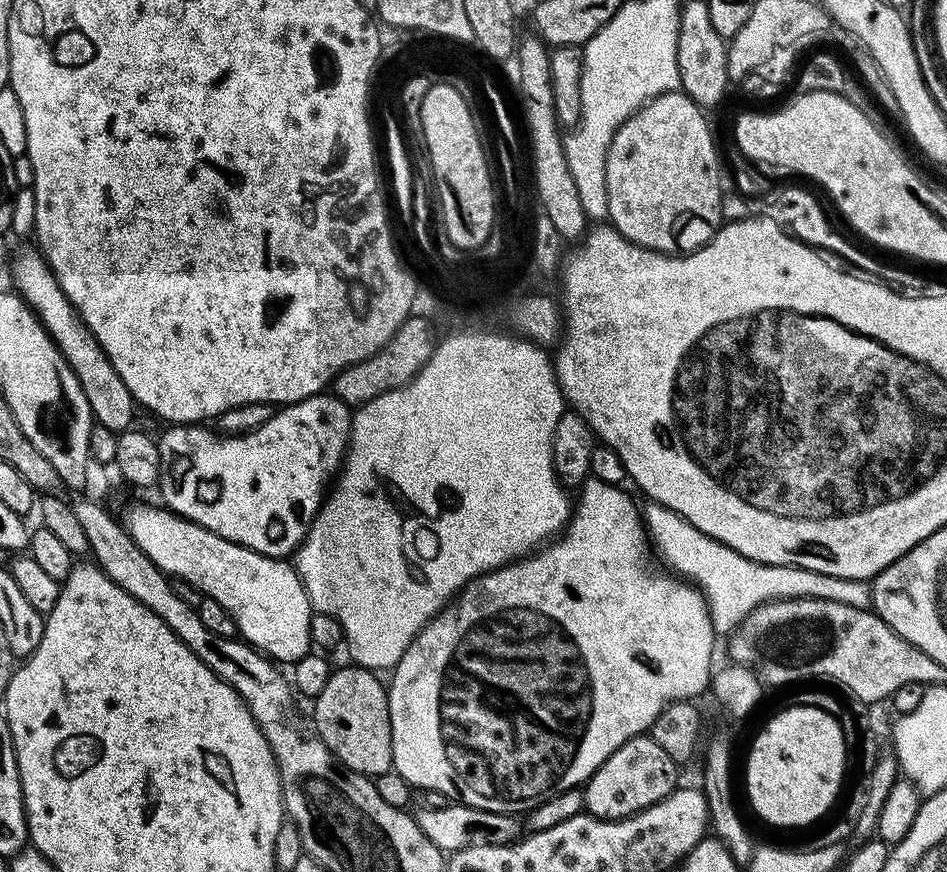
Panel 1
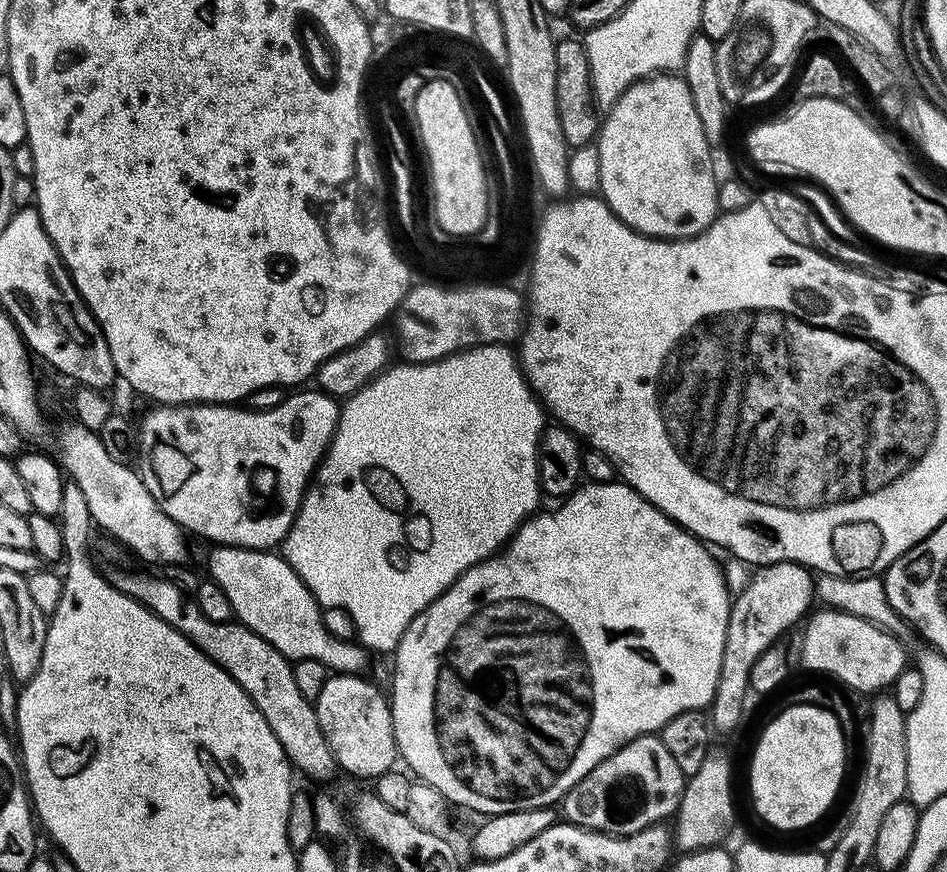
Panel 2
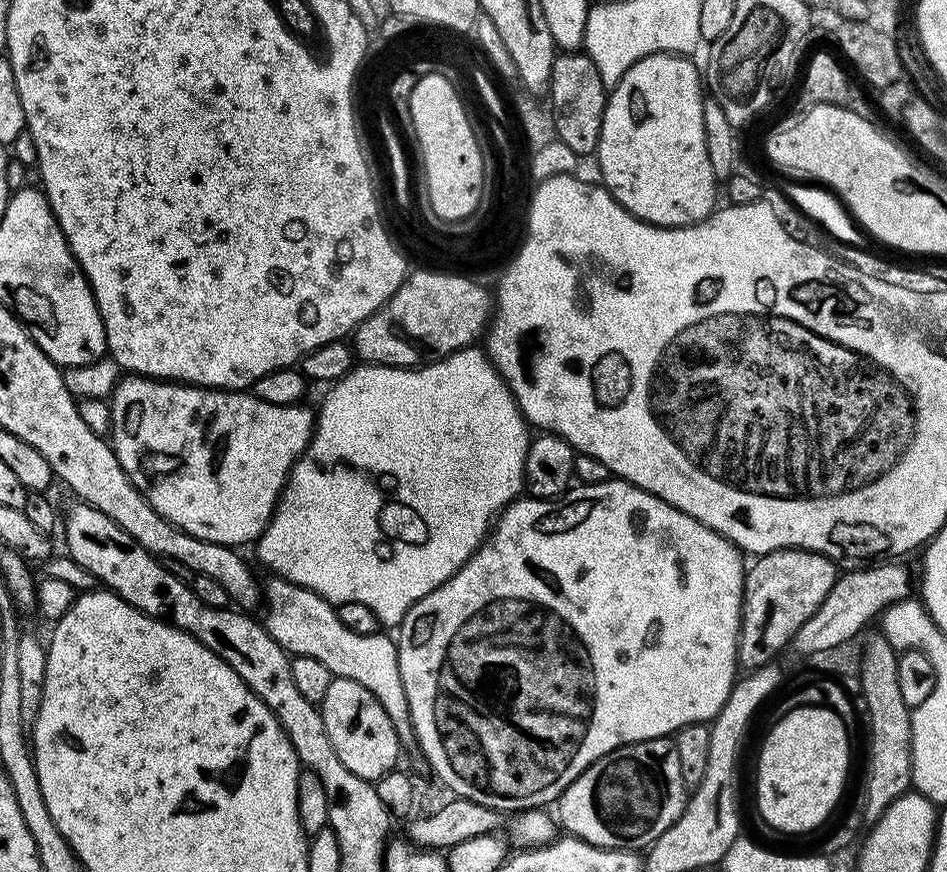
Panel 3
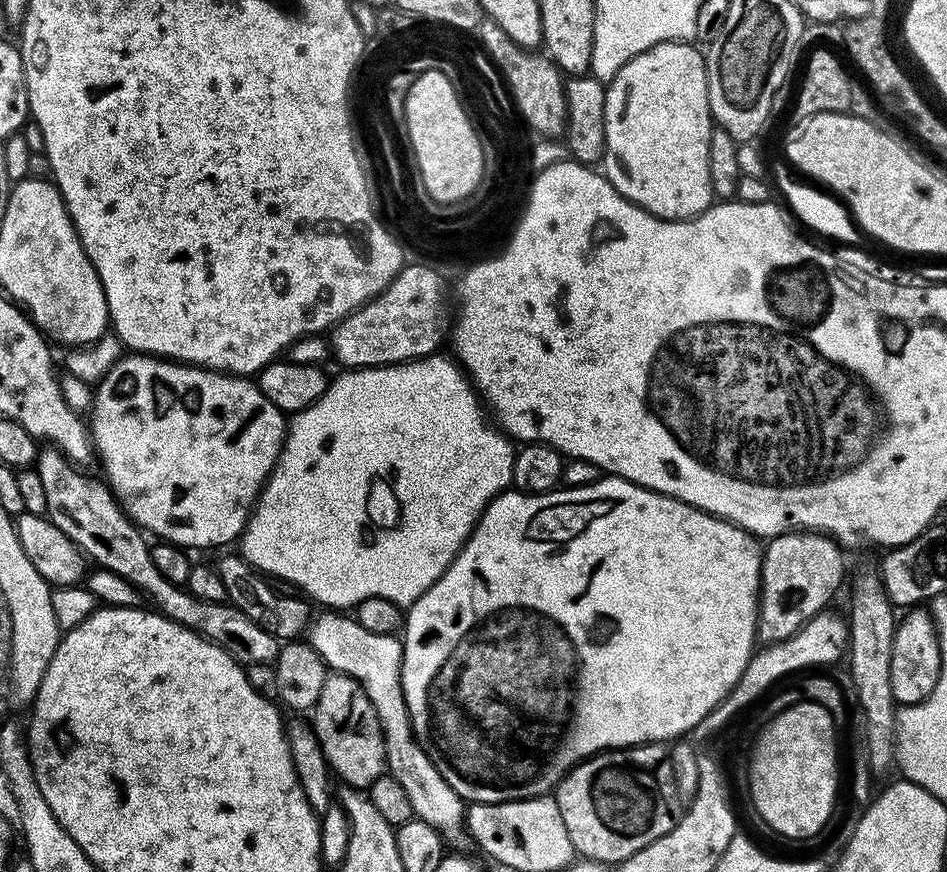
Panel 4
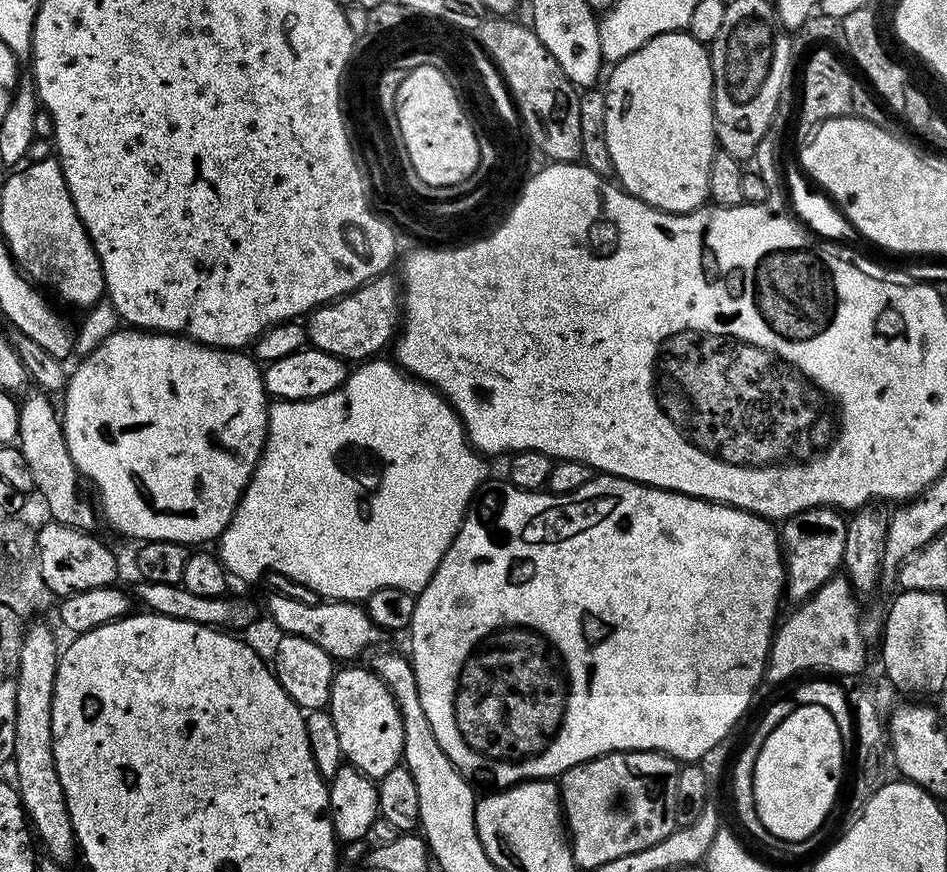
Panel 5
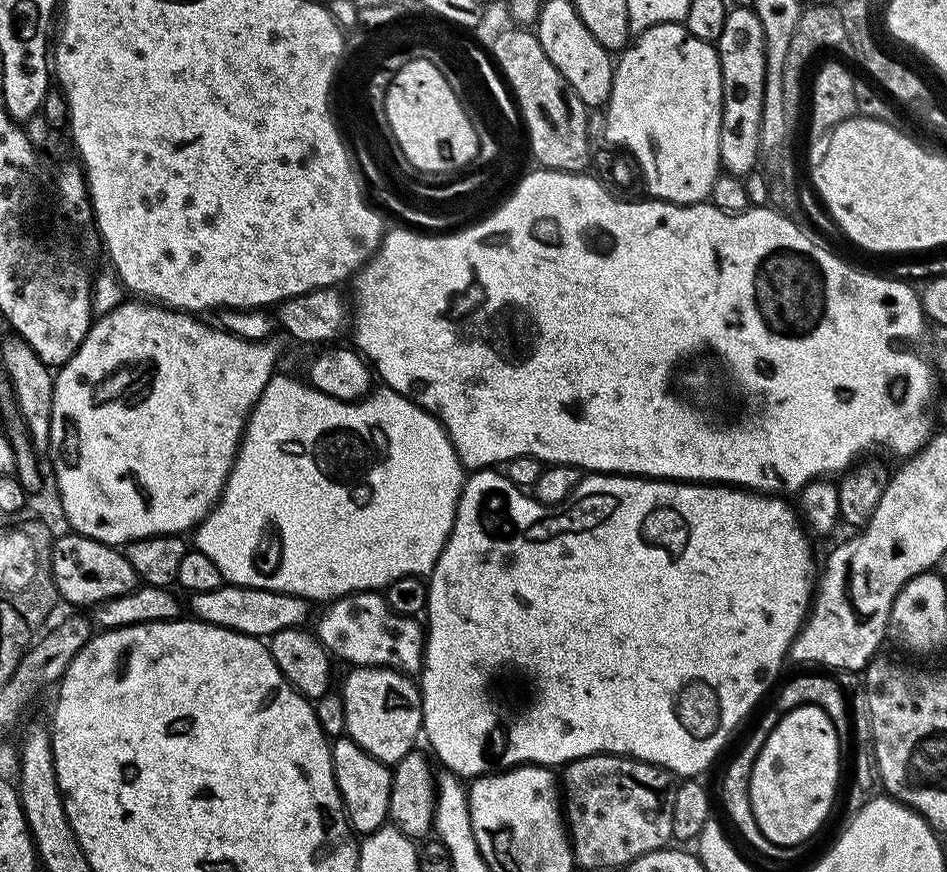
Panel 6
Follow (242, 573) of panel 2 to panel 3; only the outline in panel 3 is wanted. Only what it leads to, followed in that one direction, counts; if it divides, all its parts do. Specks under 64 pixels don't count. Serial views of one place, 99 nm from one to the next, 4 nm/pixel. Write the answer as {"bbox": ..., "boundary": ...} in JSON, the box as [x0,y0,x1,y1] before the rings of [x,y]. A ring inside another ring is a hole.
{"bbox":[262,578,413,745],"boundary":[[[272,578],[269,584],[265,583],[262,600],[266,608],[268,604],[268,613],[262,616],[262,623],[285,652],[292,656],[318,658],[318,662],[322,662],[322,666],[326,666],[333,677],[341,676],[358,682],[358,686],[366,686],[366,690],[370,690],[374,698],[378,698],[382,710],[386,710],[401,745],[413,743],[410,706],[406,702],[406,690],[402,686],[402,674],[398,670],[396,640],[393,637],[384,636],[385,634],[354,634],[354,630],[342,626],[333,605],[318,594],[291,584],[289,580]]]}

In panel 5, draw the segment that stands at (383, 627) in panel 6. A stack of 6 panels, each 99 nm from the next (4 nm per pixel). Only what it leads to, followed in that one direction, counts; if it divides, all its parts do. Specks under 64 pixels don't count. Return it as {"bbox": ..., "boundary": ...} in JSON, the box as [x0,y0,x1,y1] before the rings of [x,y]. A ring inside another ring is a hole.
{"bbox":[268,596,382,662],"boundary":[[[272,596],[268,600],[268,612],[272,615],[272,620],[281,629],[281,633],[289,636],[301,636],[302,638],[310,638],[310,642],[322,646],[322,650],[326,650],[326,654],[332,656],[336,662],[356,662],[360,655],[367,648],[372,648],[379,642],[382,637],[382,629],[378,627],[370,618],[367,607],[363,603],[353,602],[350,600],[330,600],[321,599],[320,604],[311,604],[308,600],[299,600],[296,596]]]}

